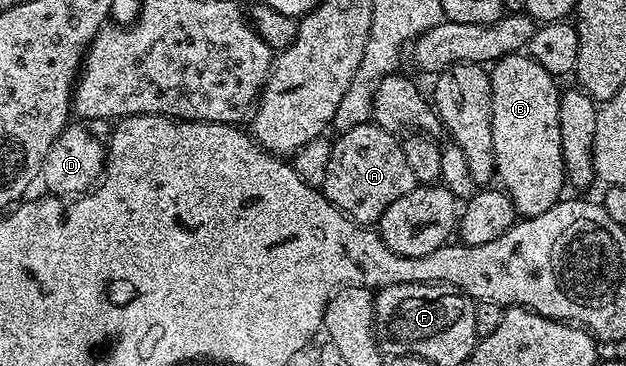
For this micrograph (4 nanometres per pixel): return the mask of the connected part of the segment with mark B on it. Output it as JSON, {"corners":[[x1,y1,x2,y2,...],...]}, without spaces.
{"corners":[[526,52,505,54,503,58,499,58,497,62,493,63,489,75,492,84,492,148,496,148,496,178,501,189,505,190,506,195,512,200,515,211,523,219,535,218,542,212,548,212,550,208,558,205,563,197,562,186,567,185,566,169,562,159,562,137,560,136,560,86,554,83,557,82,555,75,544,72,544,68,540,68,540,64,536,64,536,60,532,60,529,53]]}

